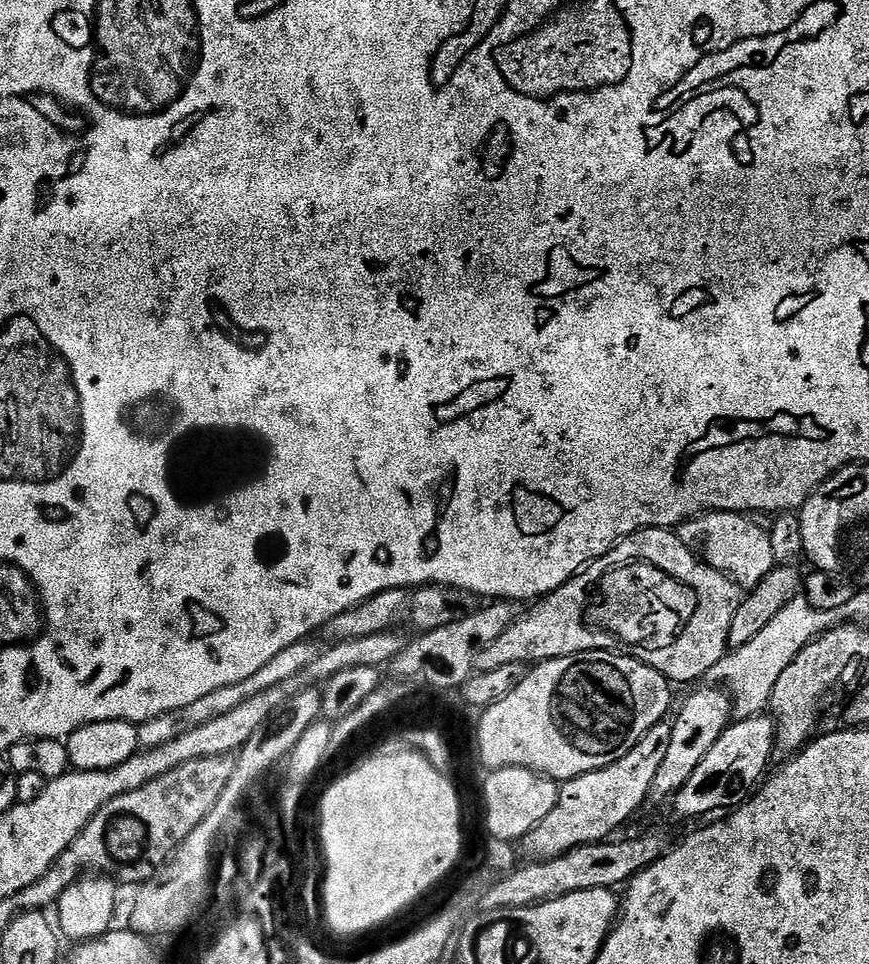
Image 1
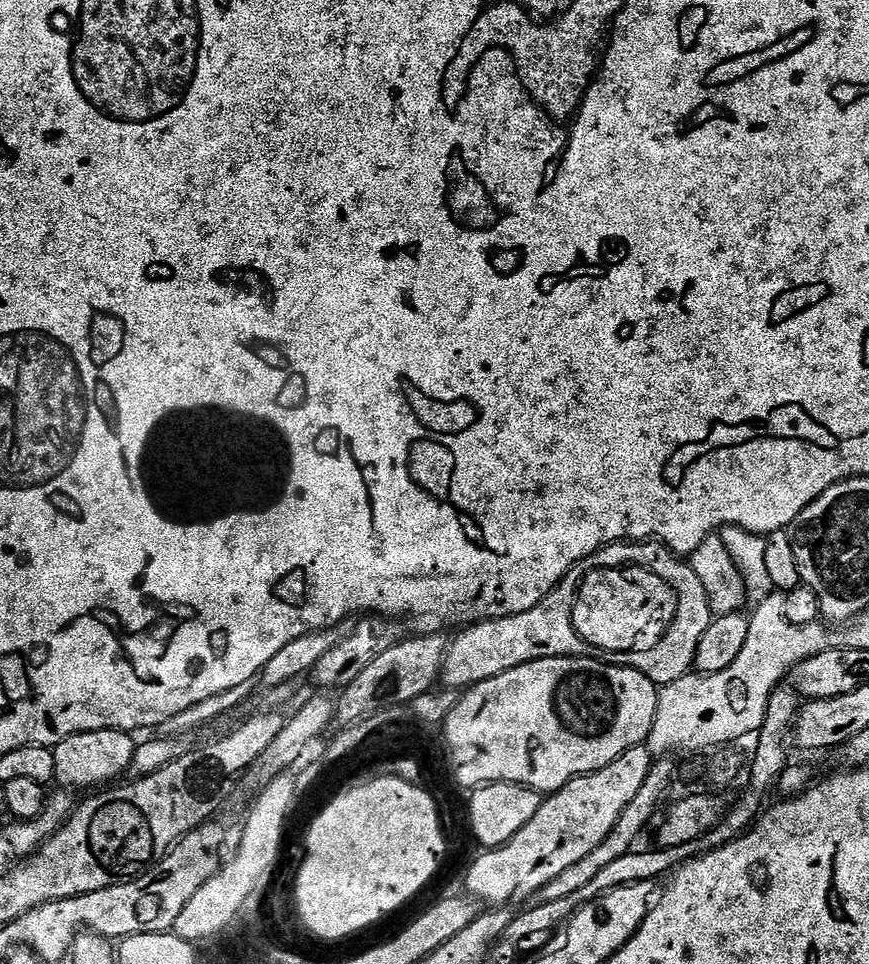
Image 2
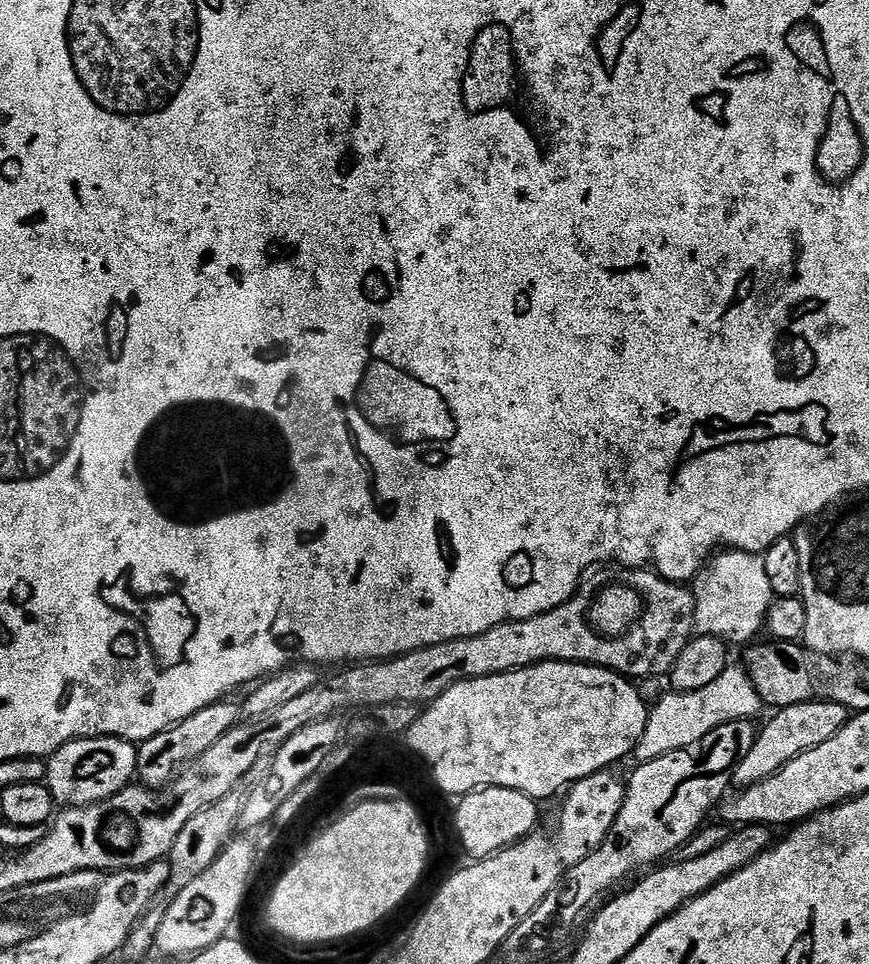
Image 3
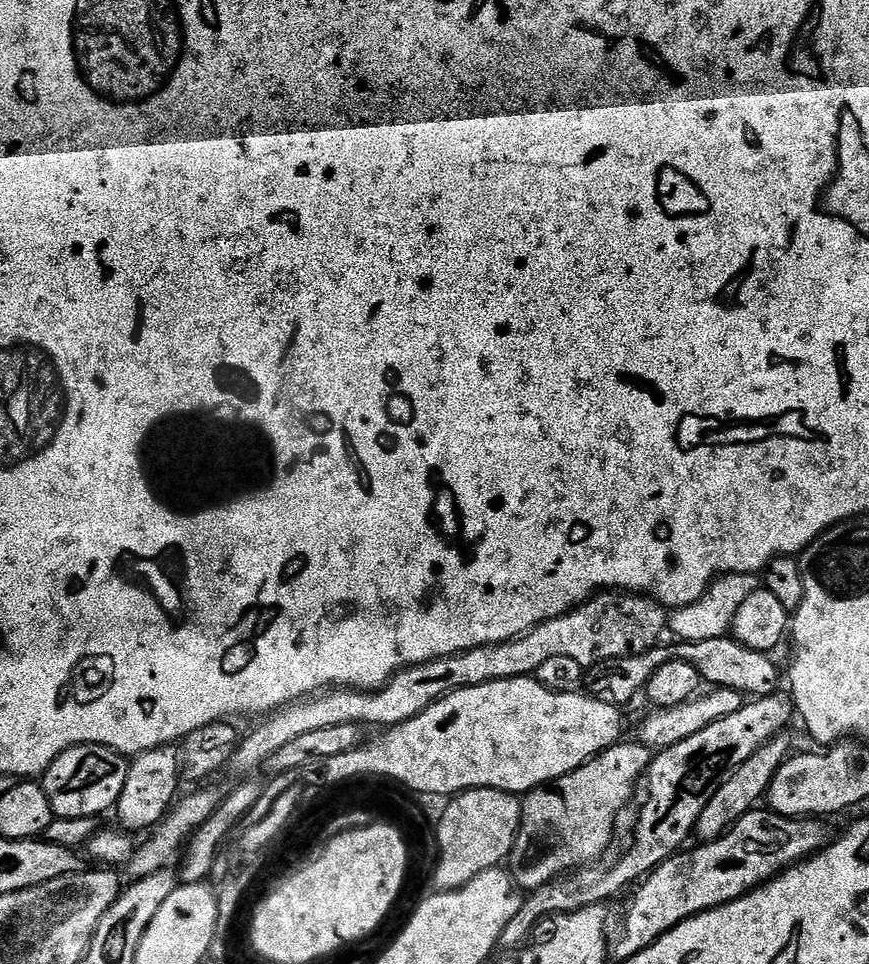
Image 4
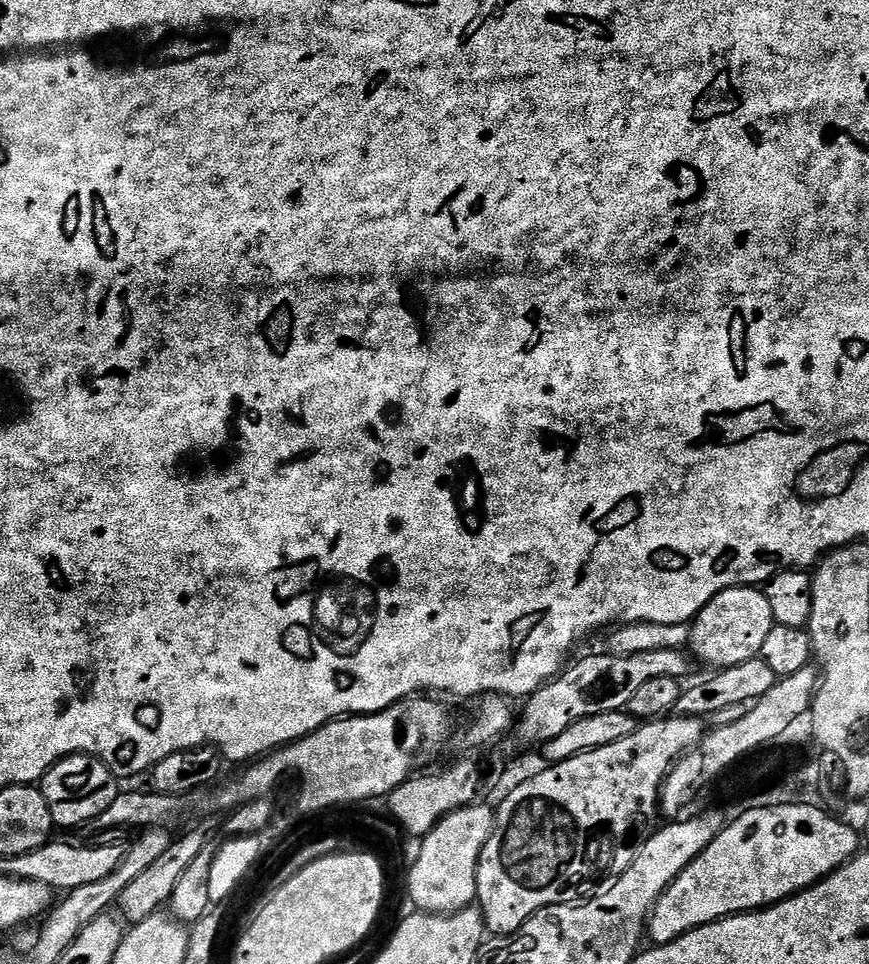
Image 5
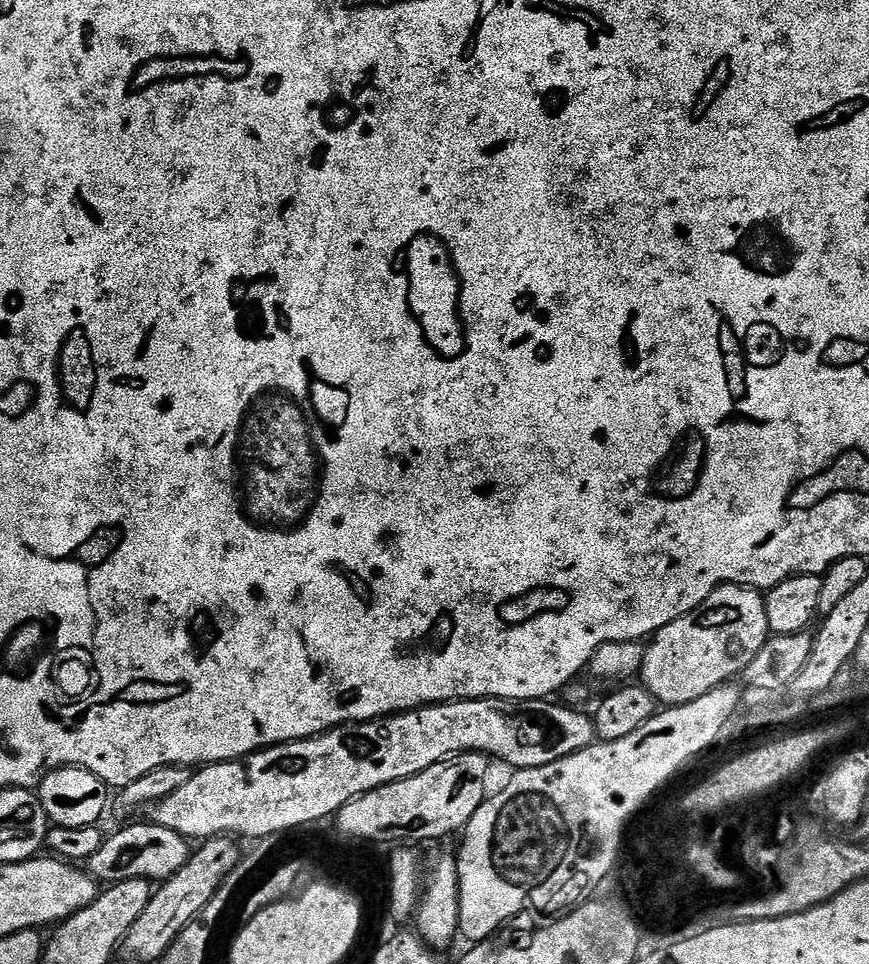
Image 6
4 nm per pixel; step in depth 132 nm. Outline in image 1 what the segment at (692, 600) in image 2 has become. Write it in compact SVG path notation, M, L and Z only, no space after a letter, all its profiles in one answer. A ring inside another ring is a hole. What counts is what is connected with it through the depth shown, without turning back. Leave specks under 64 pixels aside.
M639 528L625 540L619 540L605 556L592 561L590 568L596 574L603 574L611 568L621 568L623 564L633 562L652 564L658 570L669 572L674 578L696 589L698 610L694 610L694 618L690 618L688 625L680 631L671 646L661 648L658 652L661 660L659 663L668 681L677 685L695 685L700 682L695 680L711 674L714 666L718 666L718 662L730 651L730 626L734 623L734 614L738 614L742 589L728 575L709 566L693 549L684 545L682 538L678 538L670 528ZM581 570L576 575L571 576L558 590L554 590L549 596L543 597L531 605L532 608L525 611L514 623L506 626L482 654L478 654L476 659L476 672L485 672L486 670L498 670L502 666L514 666L522 664L525 666L535 666L541 664L544 660L553 660L554 658L566 658L574 654L583 652L615 652L618 648L618 641L614 634L604 631L602 628L593 626L586 619L586 613L590 607L590 596L588 600L588 587L593 587L594 576L592 580L591 571Z

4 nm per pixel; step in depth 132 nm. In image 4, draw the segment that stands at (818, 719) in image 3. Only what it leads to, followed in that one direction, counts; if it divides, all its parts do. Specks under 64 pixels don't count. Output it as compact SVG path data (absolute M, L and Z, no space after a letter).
M781 734L772 740L767 740L753 756L746 762L742 762L742 766L738 766L738 770L734 770L734 774L730 774L730 778L726 778L726 782L722 782L722 786L718 786L714 798L710 798L710 802L706 802L706 810L702 810L696 823L695 835L701 836L699 838L701 841L716 840L723 836L744 815L753 811L759 805L756 804L759 800L761 803L767 797L768 787L774 774L783 766L790 755L786 737L787 735Z

